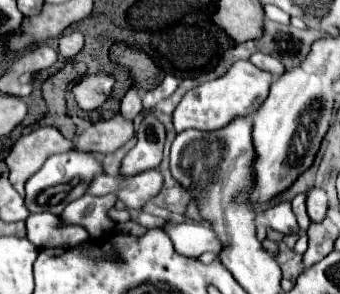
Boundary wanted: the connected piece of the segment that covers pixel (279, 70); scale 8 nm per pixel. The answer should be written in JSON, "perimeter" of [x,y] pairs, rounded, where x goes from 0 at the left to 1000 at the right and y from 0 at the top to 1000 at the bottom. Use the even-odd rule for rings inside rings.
{"perimeter":[[[753,180],[753,187],[741,187],[741,194],[735,194],[735,207],[741,207],[747,221],[759,221],[765,235],[782,235],[782,241],[806,248],[812,262],[824,262],[824,255],[835,248],[835,221],[829,221],[818,201],[794,194],[794,187],[776,187],[776,180]],[[818,214],[824,214],[824,228],[818,228]]]}

